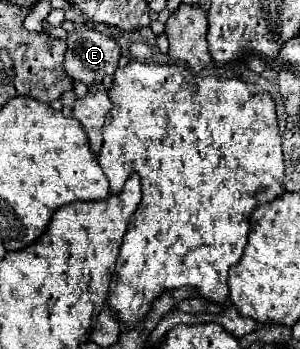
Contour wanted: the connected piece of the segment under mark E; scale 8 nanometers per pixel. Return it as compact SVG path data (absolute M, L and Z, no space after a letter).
M81 28L67 36L65 72L87 86L99 86L103 76L113 76L121 56L119 44L97 30Z

